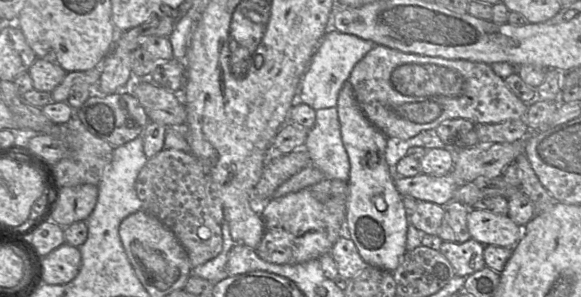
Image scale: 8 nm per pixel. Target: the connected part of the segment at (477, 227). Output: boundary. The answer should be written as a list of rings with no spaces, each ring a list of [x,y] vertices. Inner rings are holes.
[[[474,209],[468,213],[467,227],[471,238],[483,245],[513,248],[522,238],[523,227],[514,223],[508,215],[488,210]]]

